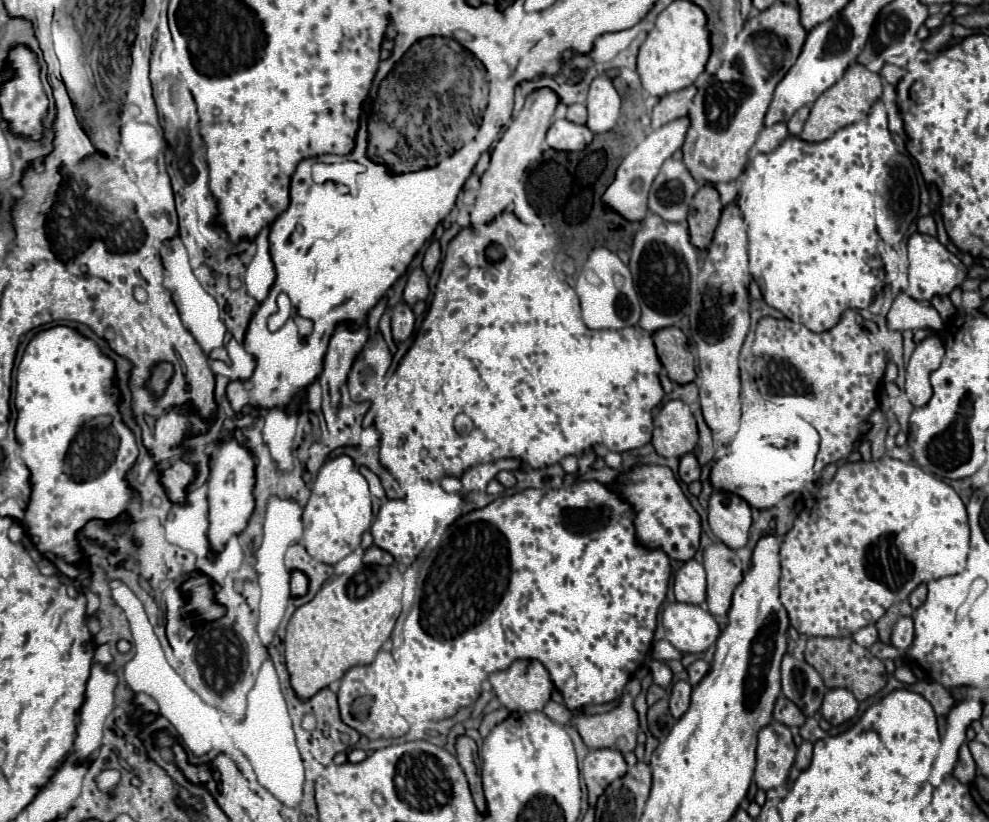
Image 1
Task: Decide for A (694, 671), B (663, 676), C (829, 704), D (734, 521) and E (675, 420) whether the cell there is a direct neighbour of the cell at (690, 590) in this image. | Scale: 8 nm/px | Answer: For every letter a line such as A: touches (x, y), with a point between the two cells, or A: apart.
A: apart
B: apart
C: apart
D: apart
E: apart

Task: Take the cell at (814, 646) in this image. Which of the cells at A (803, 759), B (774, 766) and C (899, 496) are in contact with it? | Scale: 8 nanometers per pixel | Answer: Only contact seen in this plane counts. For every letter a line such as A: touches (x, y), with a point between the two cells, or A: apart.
A: apart
B: apart
C: touches (829, 636)

